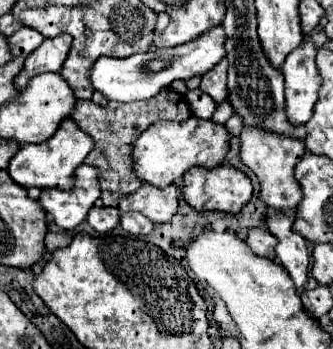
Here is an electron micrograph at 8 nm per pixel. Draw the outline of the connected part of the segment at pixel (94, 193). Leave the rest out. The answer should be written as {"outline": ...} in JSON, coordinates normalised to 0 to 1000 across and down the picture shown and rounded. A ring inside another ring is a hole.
{"outline":[[[249,467],[231,496],[231,519],[219,542],[135,542],[117,564],[135,605],[159,616],[159,633],[183,656],[225,656],[243,633],[255,633],[279,582],[303,564],[297,536],[297,490],[279,473]]]}

